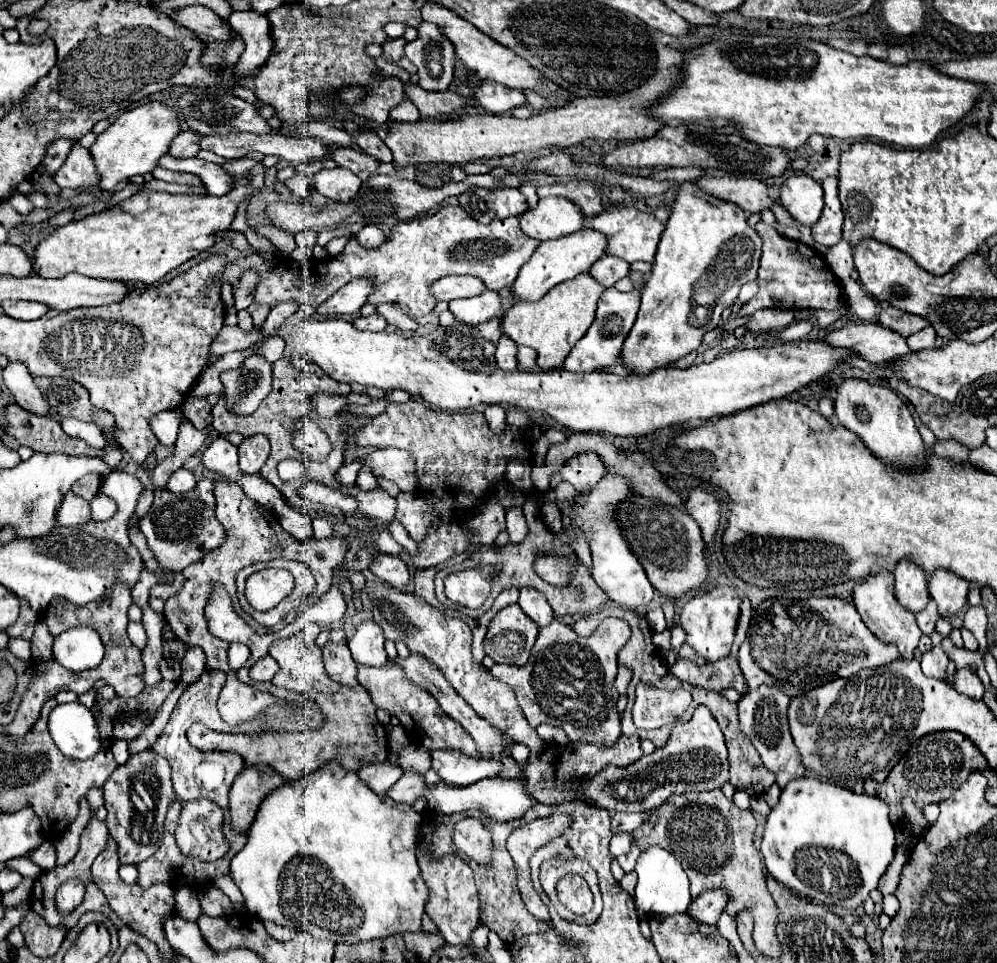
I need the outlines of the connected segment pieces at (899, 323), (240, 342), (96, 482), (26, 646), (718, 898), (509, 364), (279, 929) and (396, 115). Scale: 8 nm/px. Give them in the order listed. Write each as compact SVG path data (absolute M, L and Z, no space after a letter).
M894 307L882 309L880 315L878 315L878 323L886 329L896 331L904 339L908 339L910 335L914 335L914 333L922 331L924 327L928 327L928 323L924 323L924 319L920 319L918 315L908 315L904 311L896 311Z
M222 327L218 337L212 341L208 357L220 357L224 353L249 348L262 338L261 328L242 331L240 327Z
M86 475L80 481L76 481L72 491L90 501L98 493L98 487L100 487L100 477L98 475Z
M10 639L10 645L8 649L12 651L12 655L20 661L30 661L32 655L30 655L30 643L24 641L24 639Z
M724 889L704 891L696 901L692 901L688 915L692 915L692 919L700 919L700 923L716 925L718 917L722 915L722 911L728 905L728 901L730 901L730 895Z
M502 331L502 337L498 339L498 345L496 345L496 361L500 363L500 369L514 371L518 365L516 353L518 353L516 343Z
M264 921L264 927L266 927L266 931L268 931L276 941L288 941L288 939L292 939L292 937L296 935L292 929L282 927L282 925L276 925L276 923L272 923L272 921Z
M402 101L396 109L390 111L390 119L400 121L400 123L414 123L420 119L420 111L414 107L414 103Z

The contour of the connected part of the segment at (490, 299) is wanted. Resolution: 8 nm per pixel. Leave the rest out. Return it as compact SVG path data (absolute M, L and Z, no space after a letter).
M482 291L482 295L472 297L472 299L458 299L448 303L448 309L452 311L452 315L462 321L462 323L470 323L470 325L480 325L492 319L498 319L502 323L504 319L504 309L502 309L502 301L500 301L500 293L498 291Z

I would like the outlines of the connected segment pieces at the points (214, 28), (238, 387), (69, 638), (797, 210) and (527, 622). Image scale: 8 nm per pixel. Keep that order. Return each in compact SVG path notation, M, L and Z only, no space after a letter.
M204 5L182 7L180 11L172 13L172 19L176 19L184 27L196 31L200 37L208 37L208 39L216 39L216 41L230 41L236 37L236 31L230 27L230 23Z
M252 355L240 369L220 373L234 413L252 413L272 391L272 365L262 355Z
M74 627L54 637L54 659L68 671L80 673L100 665L104 645L90 627Z
M792 175L780 187L780 201L782 207L790 213L794 221L800 225L812 227L822 213L824 199L822 187L808 175Z
M514 603L498 611L492 619L484 639L484 651L494 663L522 667L528 663L536 635L538 625Z

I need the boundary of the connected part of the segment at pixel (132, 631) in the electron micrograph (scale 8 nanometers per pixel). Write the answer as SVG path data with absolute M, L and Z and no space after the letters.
M128 623L128 637L130 637L130 641L138 647L138 649L144 649L146 647L146 631L144 631L144 627L142 627L142 623Z

